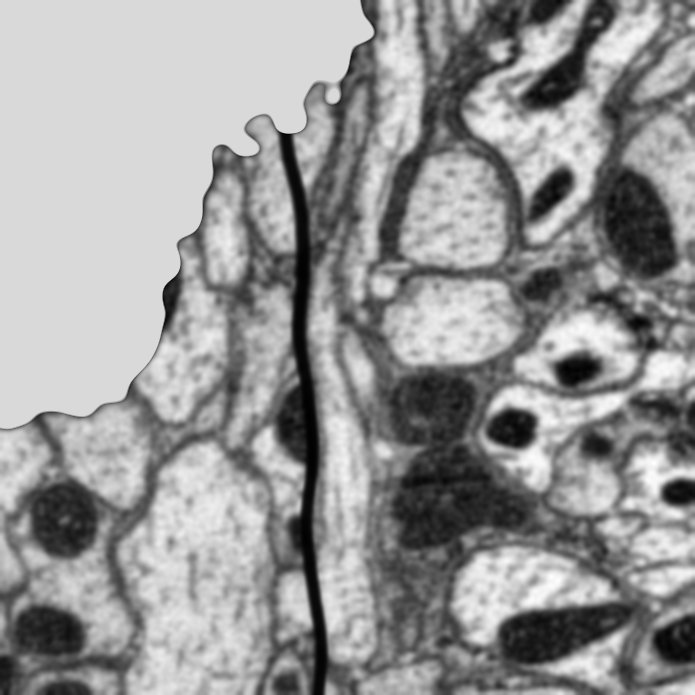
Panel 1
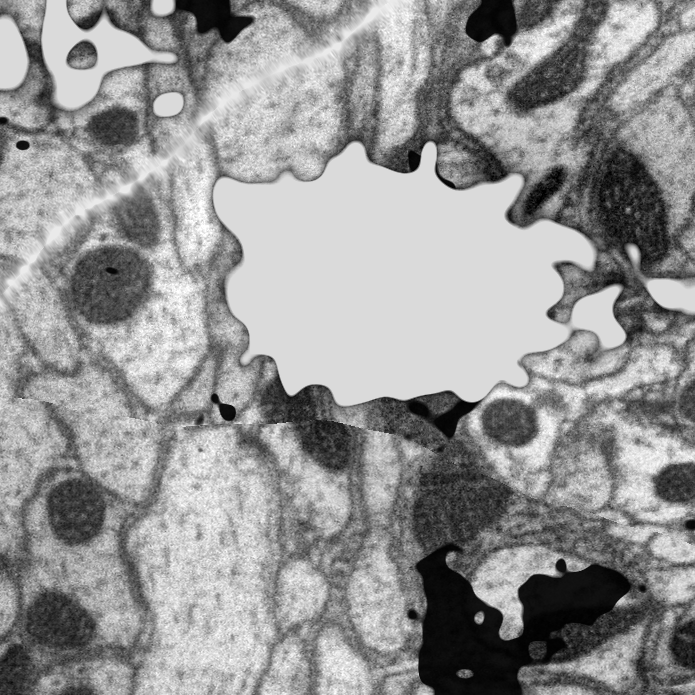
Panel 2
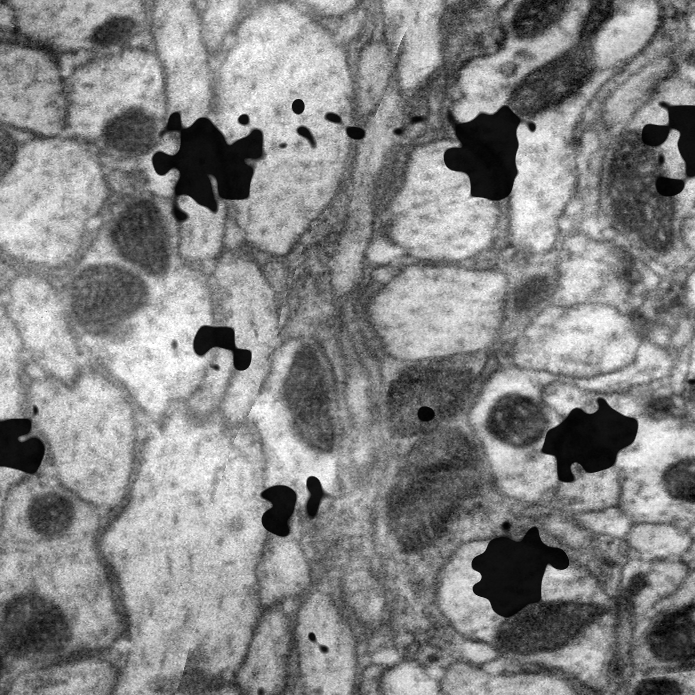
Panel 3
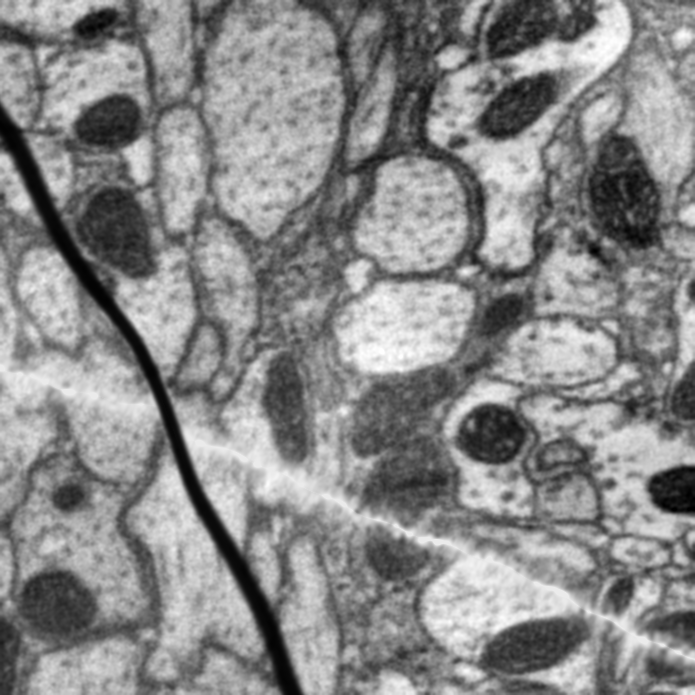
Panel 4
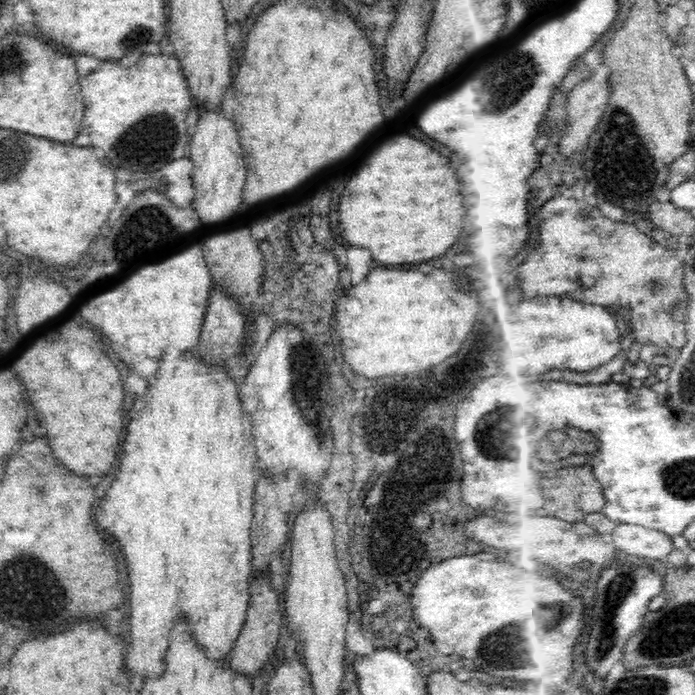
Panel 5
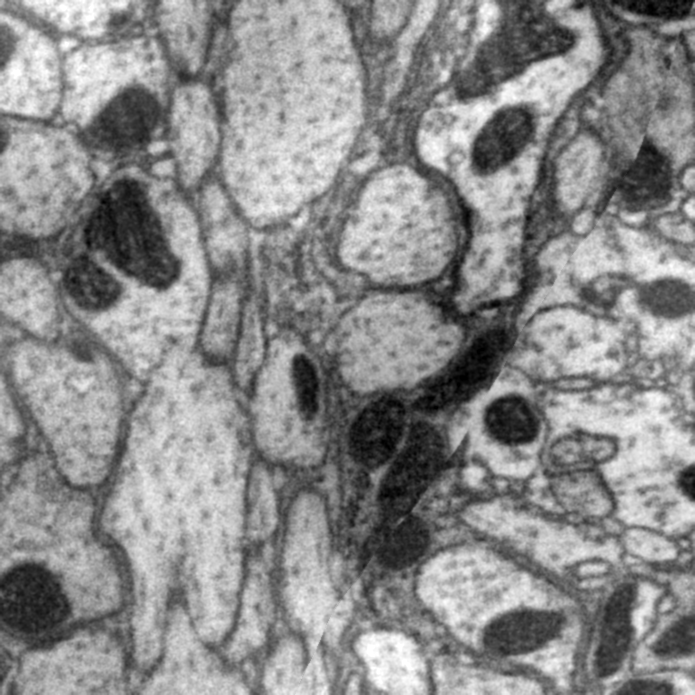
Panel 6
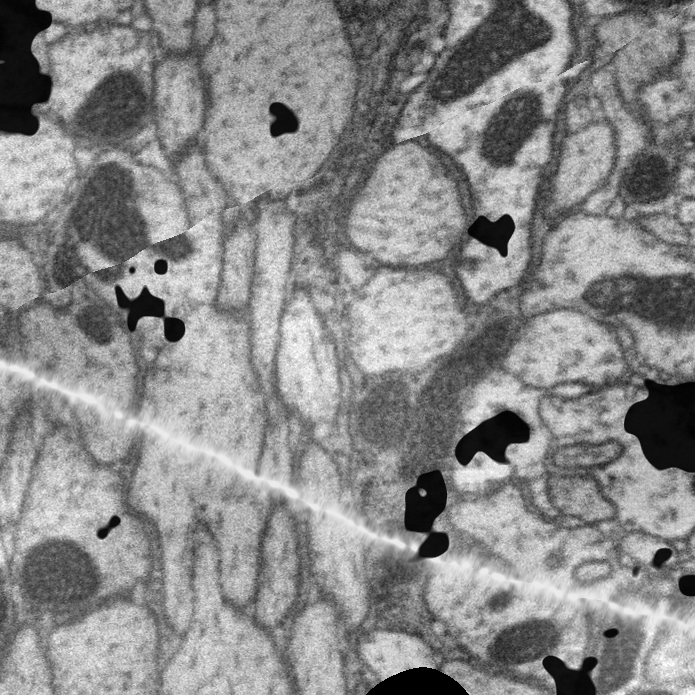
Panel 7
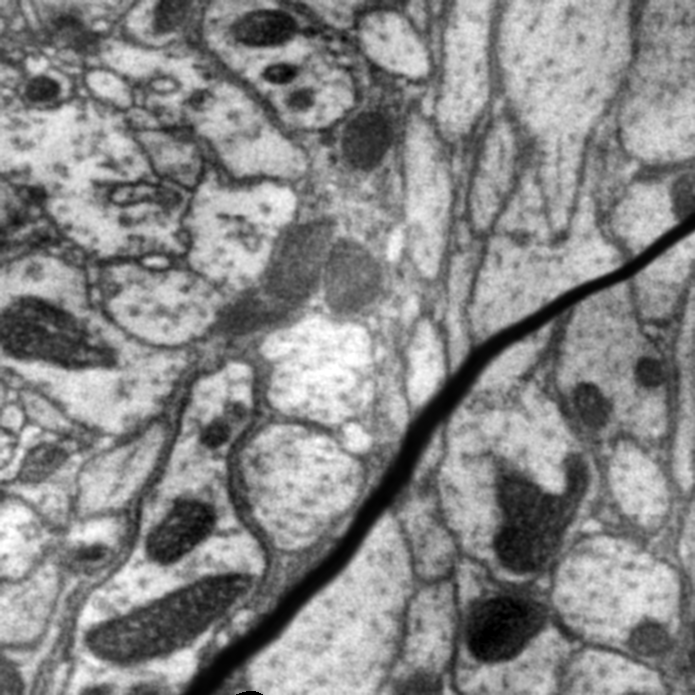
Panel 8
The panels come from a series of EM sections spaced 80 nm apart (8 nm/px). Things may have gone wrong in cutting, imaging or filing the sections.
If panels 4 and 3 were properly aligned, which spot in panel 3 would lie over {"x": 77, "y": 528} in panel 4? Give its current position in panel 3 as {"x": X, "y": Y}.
{"x": 54, "y": 542}

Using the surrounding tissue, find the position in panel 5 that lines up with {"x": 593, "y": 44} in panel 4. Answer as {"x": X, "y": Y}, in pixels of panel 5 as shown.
{"x": 588, "y": 13}

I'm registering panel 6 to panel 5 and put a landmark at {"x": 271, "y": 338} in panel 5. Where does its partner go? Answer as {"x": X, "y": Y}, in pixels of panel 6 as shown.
{"x": 271, "y": 353}

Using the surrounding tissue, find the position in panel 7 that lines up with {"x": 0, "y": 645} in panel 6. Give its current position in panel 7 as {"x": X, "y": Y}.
{"x": 27, "y": 628}

